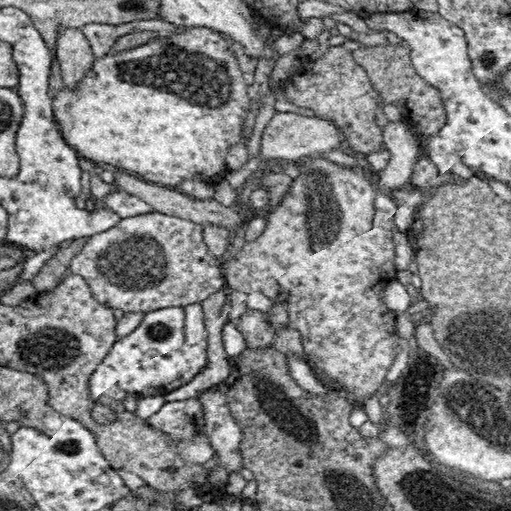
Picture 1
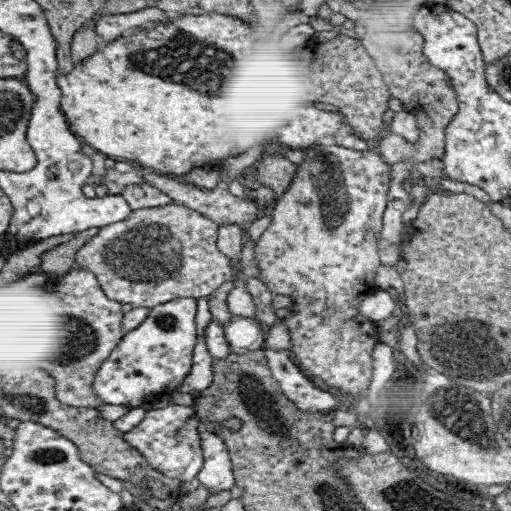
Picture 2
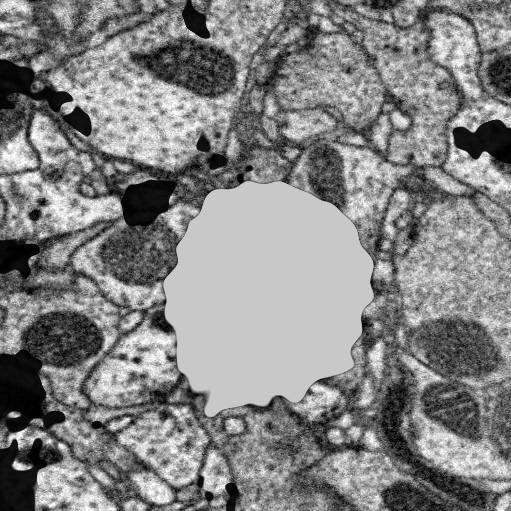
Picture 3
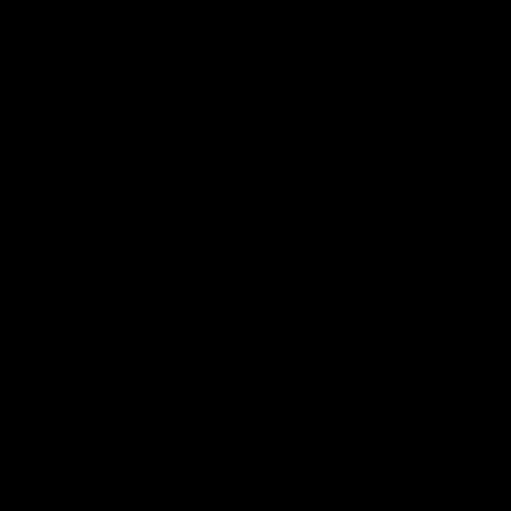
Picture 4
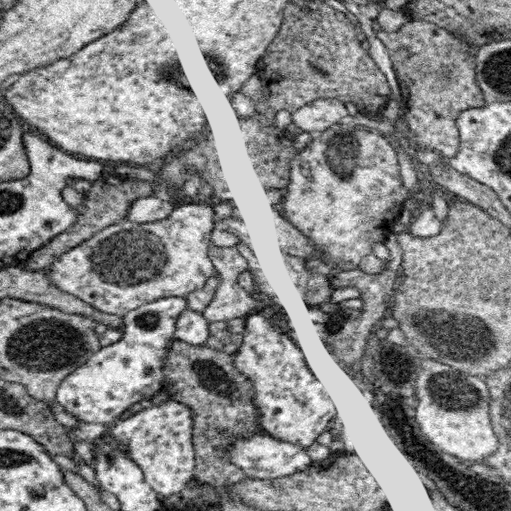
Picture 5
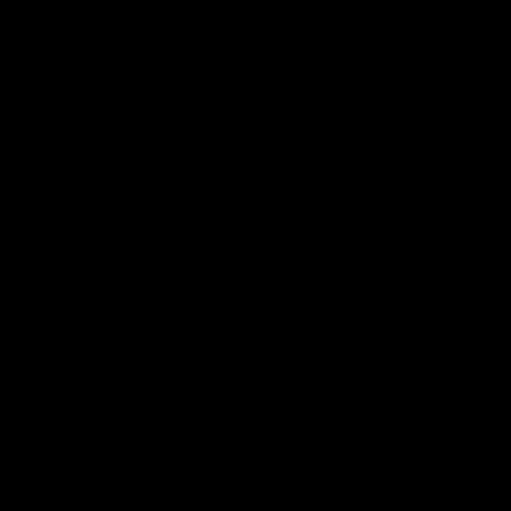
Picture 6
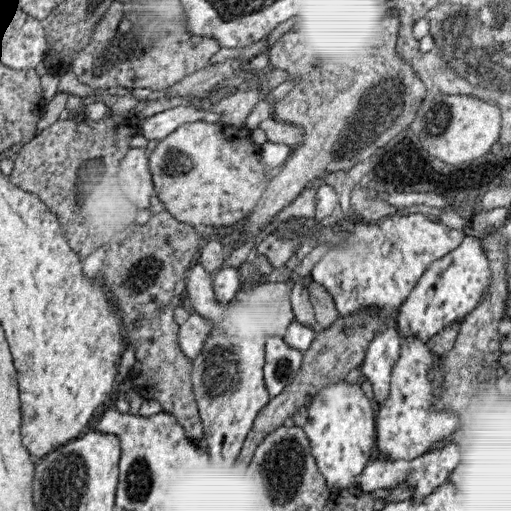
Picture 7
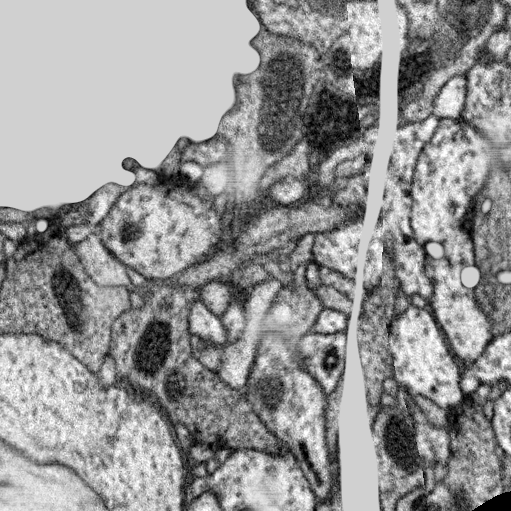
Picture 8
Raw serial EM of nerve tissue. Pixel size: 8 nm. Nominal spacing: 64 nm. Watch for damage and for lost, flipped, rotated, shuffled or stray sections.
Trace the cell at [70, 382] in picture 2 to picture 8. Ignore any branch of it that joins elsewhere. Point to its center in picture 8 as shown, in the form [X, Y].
[402, 457]

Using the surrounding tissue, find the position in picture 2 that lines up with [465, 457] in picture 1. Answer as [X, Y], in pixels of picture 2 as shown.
[453, 466]

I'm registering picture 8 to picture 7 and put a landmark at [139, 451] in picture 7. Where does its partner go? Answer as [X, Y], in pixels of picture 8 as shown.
[235, 497]

